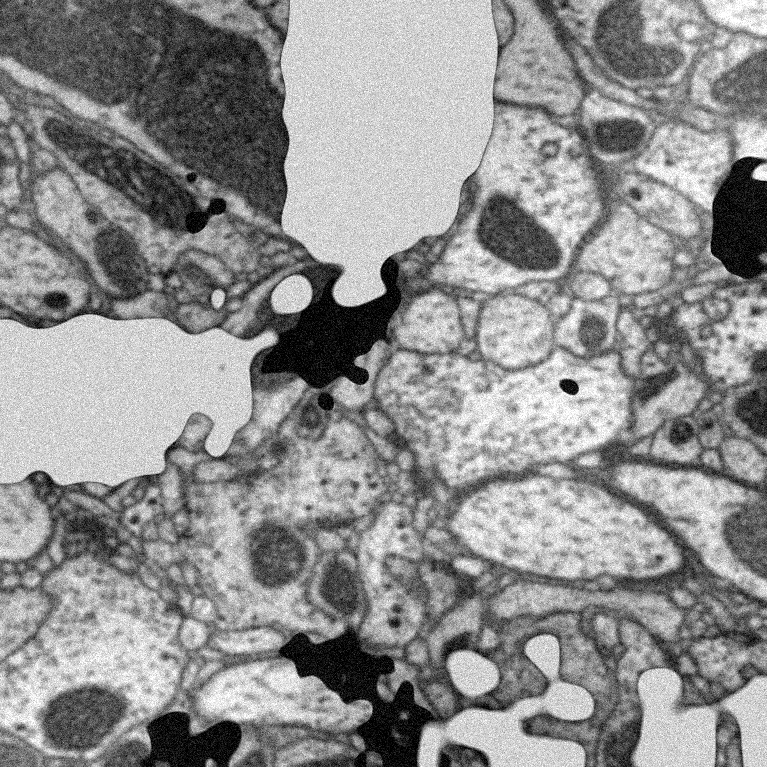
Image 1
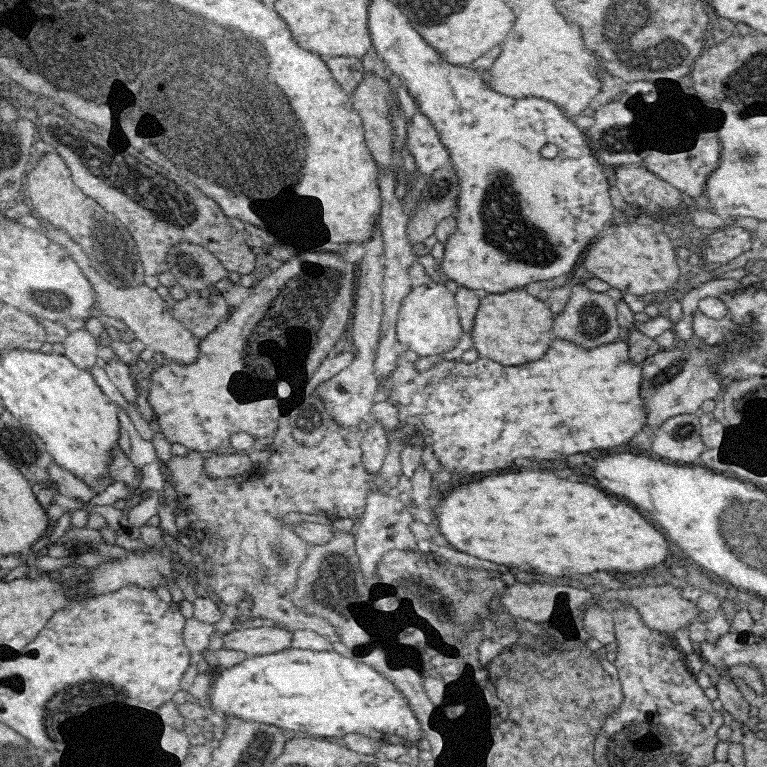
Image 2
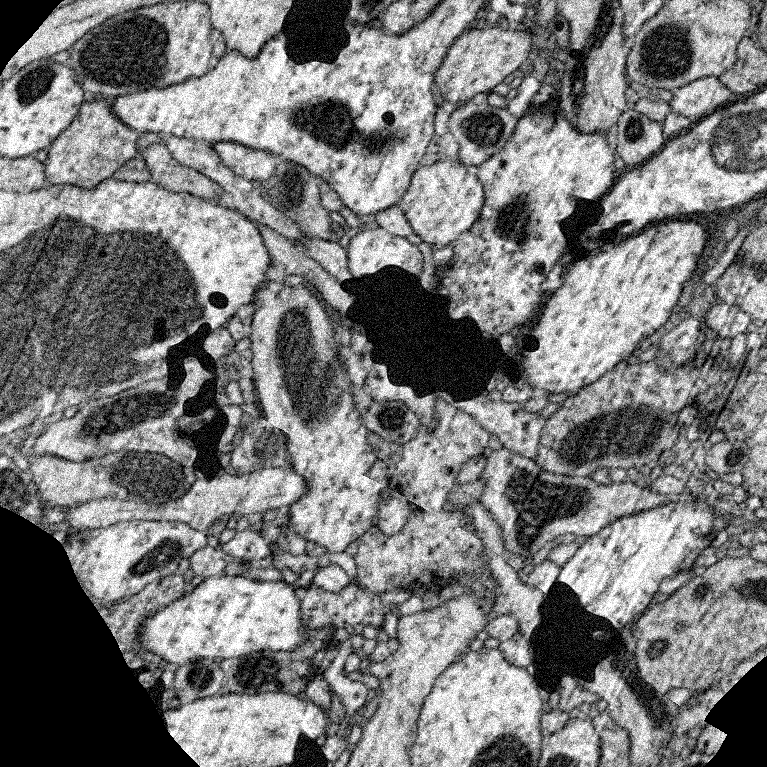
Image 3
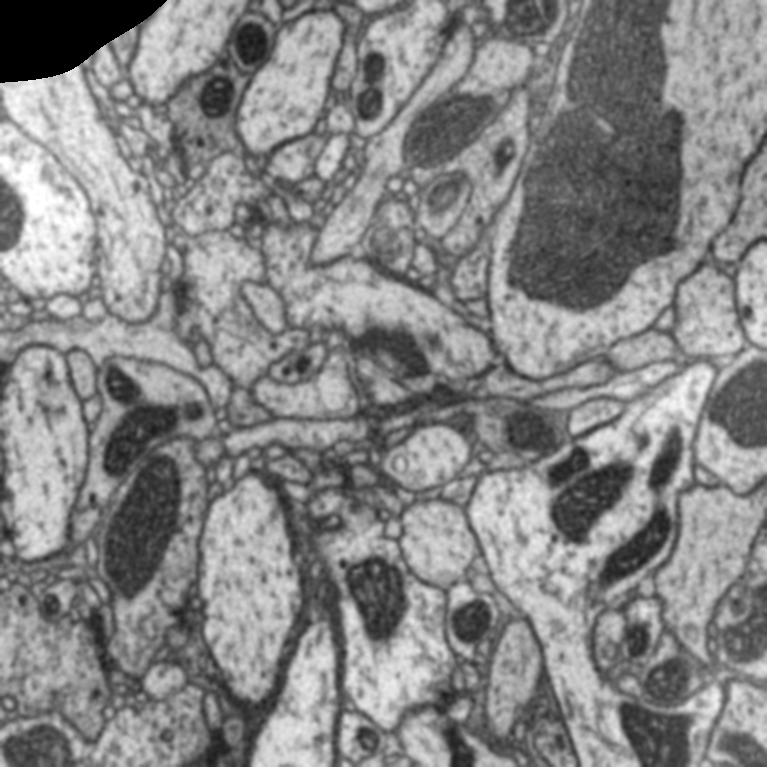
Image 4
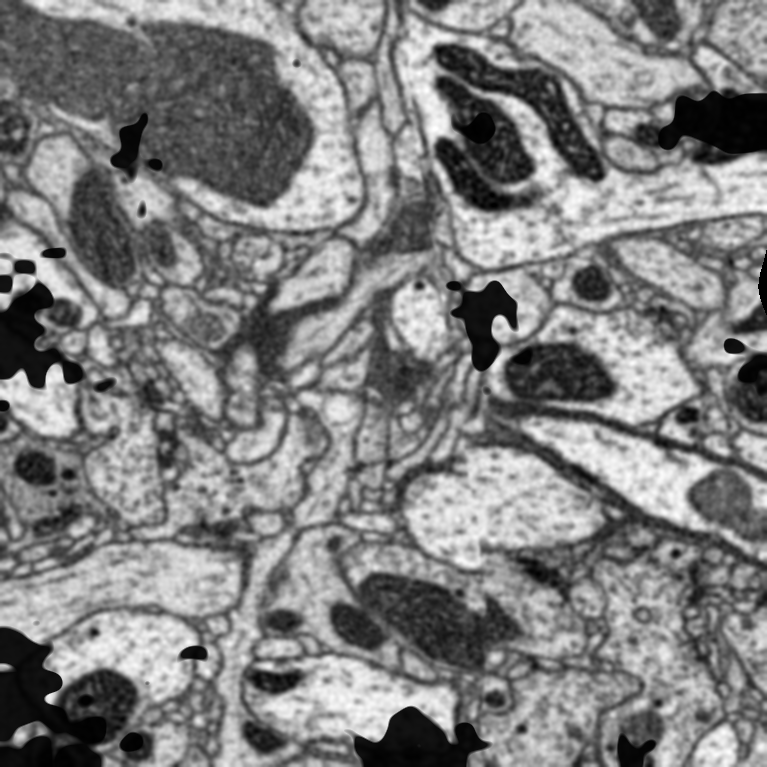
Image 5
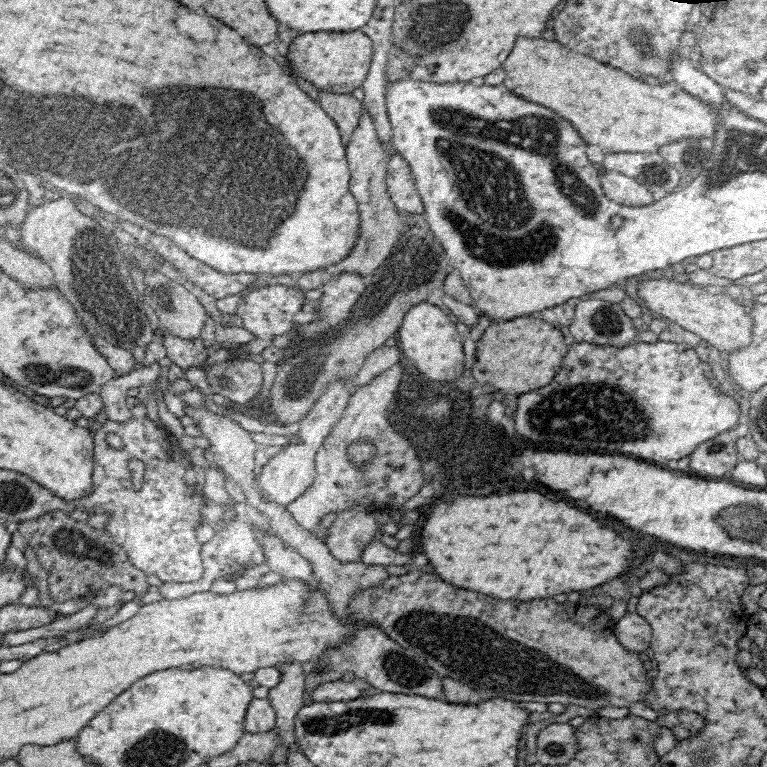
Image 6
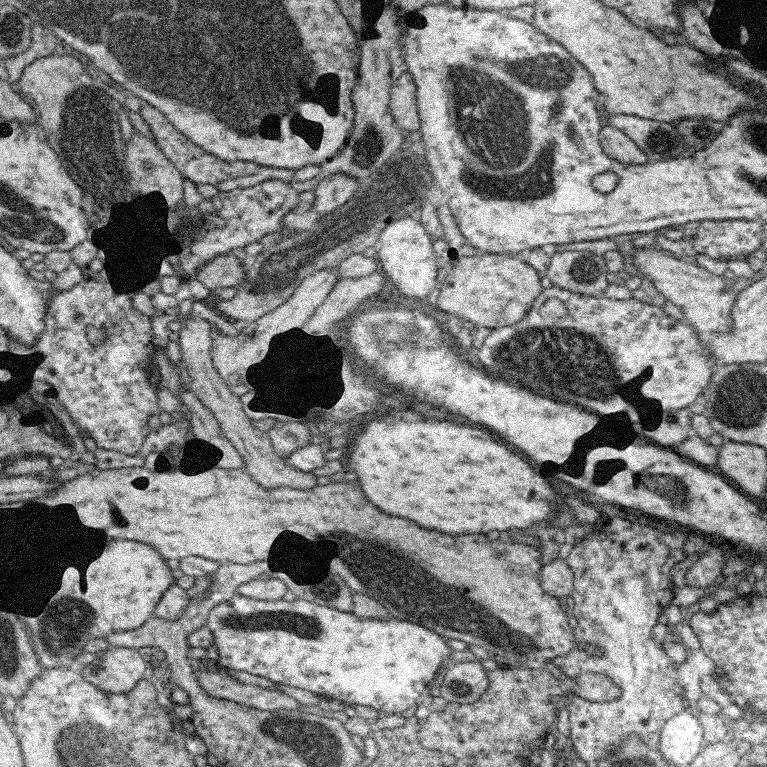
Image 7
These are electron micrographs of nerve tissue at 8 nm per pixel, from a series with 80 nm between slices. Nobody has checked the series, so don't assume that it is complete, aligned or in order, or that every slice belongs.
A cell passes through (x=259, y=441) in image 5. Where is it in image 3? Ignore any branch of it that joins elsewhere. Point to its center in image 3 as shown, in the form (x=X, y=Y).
(x=394, y=508)

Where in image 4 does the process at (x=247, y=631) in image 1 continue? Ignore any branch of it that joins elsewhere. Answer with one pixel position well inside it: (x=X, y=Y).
(x=82, y=370)

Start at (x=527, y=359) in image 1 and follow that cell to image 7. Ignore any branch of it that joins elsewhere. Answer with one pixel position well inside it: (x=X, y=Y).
(x=494, y=291)

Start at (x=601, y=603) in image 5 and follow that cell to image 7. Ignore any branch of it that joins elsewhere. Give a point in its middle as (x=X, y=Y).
(x=557, y=578)

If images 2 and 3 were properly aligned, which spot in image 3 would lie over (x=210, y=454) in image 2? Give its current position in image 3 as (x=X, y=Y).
(x=378, y=529)

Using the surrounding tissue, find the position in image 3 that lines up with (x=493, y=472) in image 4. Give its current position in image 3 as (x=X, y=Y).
(x=349, y=203)

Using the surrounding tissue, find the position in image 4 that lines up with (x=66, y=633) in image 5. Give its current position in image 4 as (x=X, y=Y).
(x=57, y=166)

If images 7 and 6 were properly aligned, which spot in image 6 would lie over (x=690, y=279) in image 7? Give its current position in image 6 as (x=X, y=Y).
(x=712, y=306)

